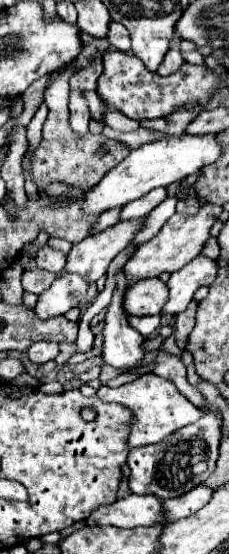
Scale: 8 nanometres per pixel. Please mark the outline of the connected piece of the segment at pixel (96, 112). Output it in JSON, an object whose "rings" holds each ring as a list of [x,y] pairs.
{"rings":[[[85,92],[85,98],[87,98],[87,104],[89,104],[91,118],[95,118],[95,120],[99,120],[103,124],[103,112],[107,110],[105,102],[97,96],[97,92]]]}

